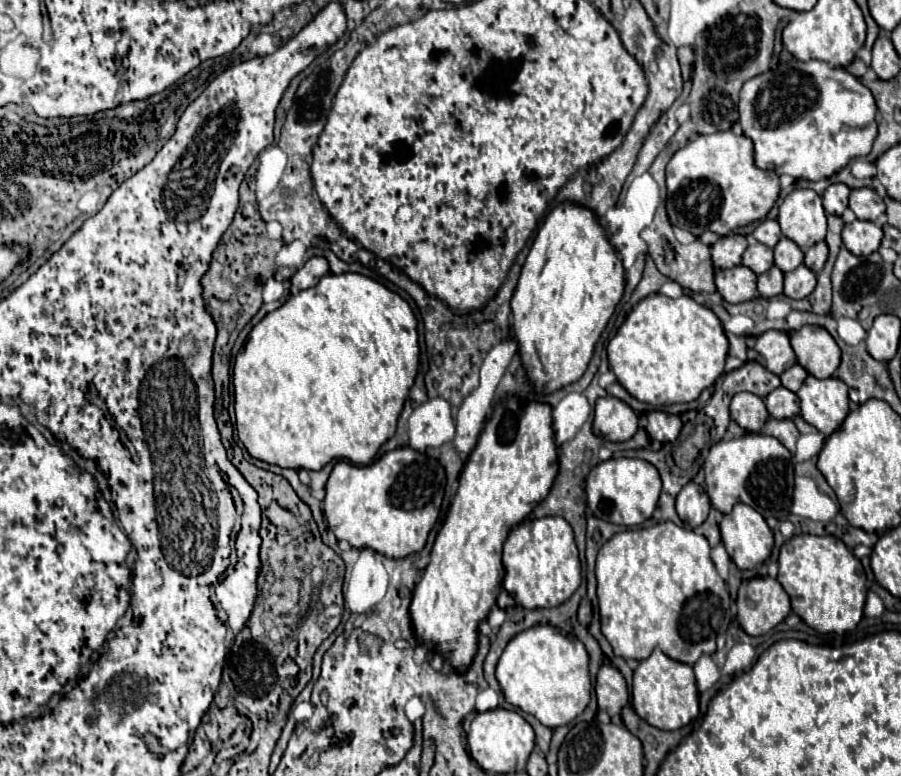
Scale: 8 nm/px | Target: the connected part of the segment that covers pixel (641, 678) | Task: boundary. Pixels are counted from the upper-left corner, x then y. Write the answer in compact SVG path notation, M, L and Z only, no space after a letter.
M654 649L652 655L640 661L638 669L634 671L632 683L632 707L636 713L658 729L680 729L688 725L692 719L698 717L698 687L694 679L694 671L690 665L670 659L660 649Z

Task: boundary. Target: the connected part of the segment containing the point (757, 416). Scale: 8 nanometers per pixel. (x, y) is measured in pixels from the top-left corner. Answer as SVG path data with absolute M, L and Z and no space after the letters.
M746 391L734 395L730 403L730 415L742 429L750 433L758 433L762 425L766 423L766 419L770 417L764 405L764 399L754 393L746 393Z

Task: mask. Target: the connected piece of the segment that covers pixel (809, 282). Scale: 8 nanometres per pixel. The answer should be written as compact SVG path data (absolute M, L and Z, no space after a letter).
M806 265L784 273L784 295L790 299L804 299L814 291L814 287L816 275Z

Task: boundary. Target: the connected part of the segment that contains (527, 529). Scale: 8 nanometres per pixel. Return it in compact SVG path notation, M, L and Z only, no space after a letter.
M542 517L520 523L504 543L504 589L526 609L556 607L564 603L580 585L582 571L574 531L562 517Z

